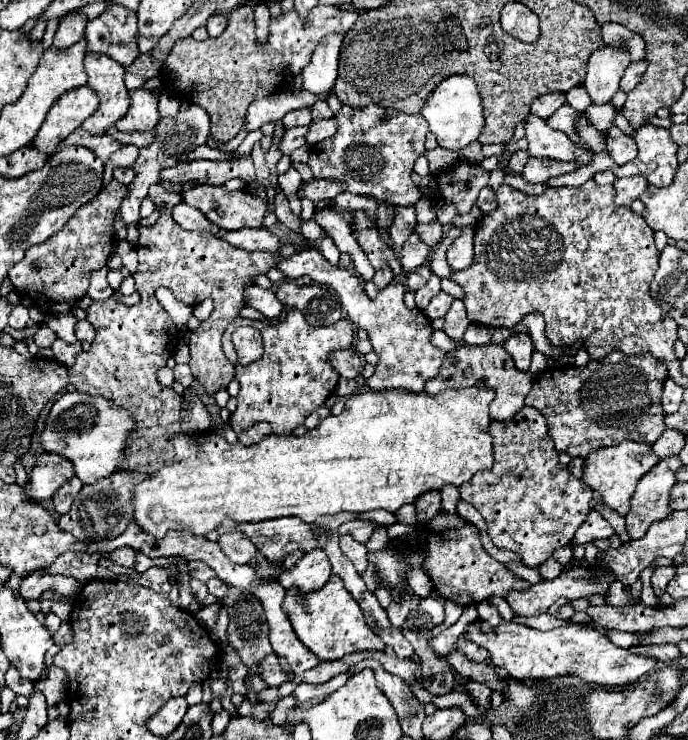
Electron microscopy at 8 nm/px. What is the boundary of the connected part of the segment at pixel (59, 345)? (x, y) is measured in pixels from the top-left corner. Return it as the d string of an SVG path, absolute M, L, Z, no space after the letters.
M56 339L54 345L52 345L52 353L54 353L54 357L56 357L60 363L72 367L74 361L76 361L76 355L82 353L82 345L80 345L80 341L76 341L76 343L70 345L70 343L64 343L62 339Z

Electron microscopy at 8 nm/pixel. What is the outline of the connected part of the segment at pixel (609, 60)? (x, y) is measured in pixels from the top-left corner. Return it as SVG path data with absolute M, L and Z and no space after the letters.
M604 45L590 57L584 87L594 103L608 103L612 99L628 65L630 55L626 45Z

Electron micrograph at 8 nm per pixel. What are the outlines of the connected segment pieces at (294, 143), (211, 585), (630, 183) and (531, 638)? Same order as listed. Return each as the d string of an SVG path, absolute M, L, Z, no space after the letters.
M294 127L294 129L284 131L282 141L280 141L280 145L278 145L280 153L282 153L282 155L292 155L294 149L306 145L306 141L304 141L306 133L308 133L308 127Z
M218 577L210 579L210 581L206 583L206 587L208 587L208 593L214 595L214 597L218 597L218 599L222 599L222 597L226 595L226 585L224 585Z
M640 175L628 177L628 179L616 179L614 189L616 189L616 205L630 205L634 199L638 199L644 189L648 187L648 181Z
M474 621L468 625L466 637L480 647L486 647L494 665L504 667L510 677L518 681L540 681L574 675L584 679L586 683L618 689L624 685L634 685L656 671L654 657L644 657L622 649L610 643L608 637L602 635L598 629L588 625L564 625L552 631L536 631L516 623L502 623L500 627L496 627L496 633L482 633L480 623Z

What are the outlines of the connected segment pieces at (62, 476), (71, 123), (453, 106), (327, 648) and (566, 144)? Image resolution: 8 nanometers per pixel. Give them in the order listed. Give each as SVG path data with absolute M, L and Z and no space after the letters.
M42 453L30 473L32 483L28 483L24 491L32 501L44 505L52 499L54 491L58 491L66 481L70 481L70 477L74 477L74 467L66 457Z
M88 85L64 93L54 103L54 109L50 109L42 129L34 137L34 149L48 155L54 153L56 147L98 109L98 103L98 95Z
M450 75L444 81L440 81L438 87L430 93L430 97L426 97L420 115L428 121L430 131L436 135L438 145L444 149L464 149L466 145L478 139L484 127L480 95L474 79L468 75Z
M332 575L318 593L310 593L310 597L306 597L306 601L302 603L294 597L294 593L286 593L282 607L284 607L284 613L288 613L288 619L298 639L320 661L336 661L354 651L382 651L384 649L382 639L366 625L364 615L358 609L358 603L350 597L350 593L346 591L338 575Z
M536 115L526 117L526 139L530 157L548 157L558 161L580 161L582 165L592 161L592 153L574 145L562 131L556 131Z

